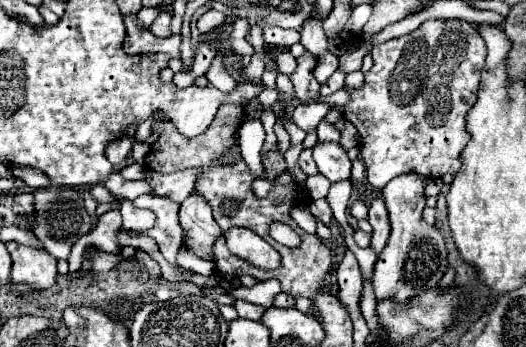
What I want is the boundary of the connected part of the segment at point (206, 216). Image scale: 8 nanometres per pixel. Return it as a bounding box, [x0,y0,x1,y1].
[179,194,223,260]

